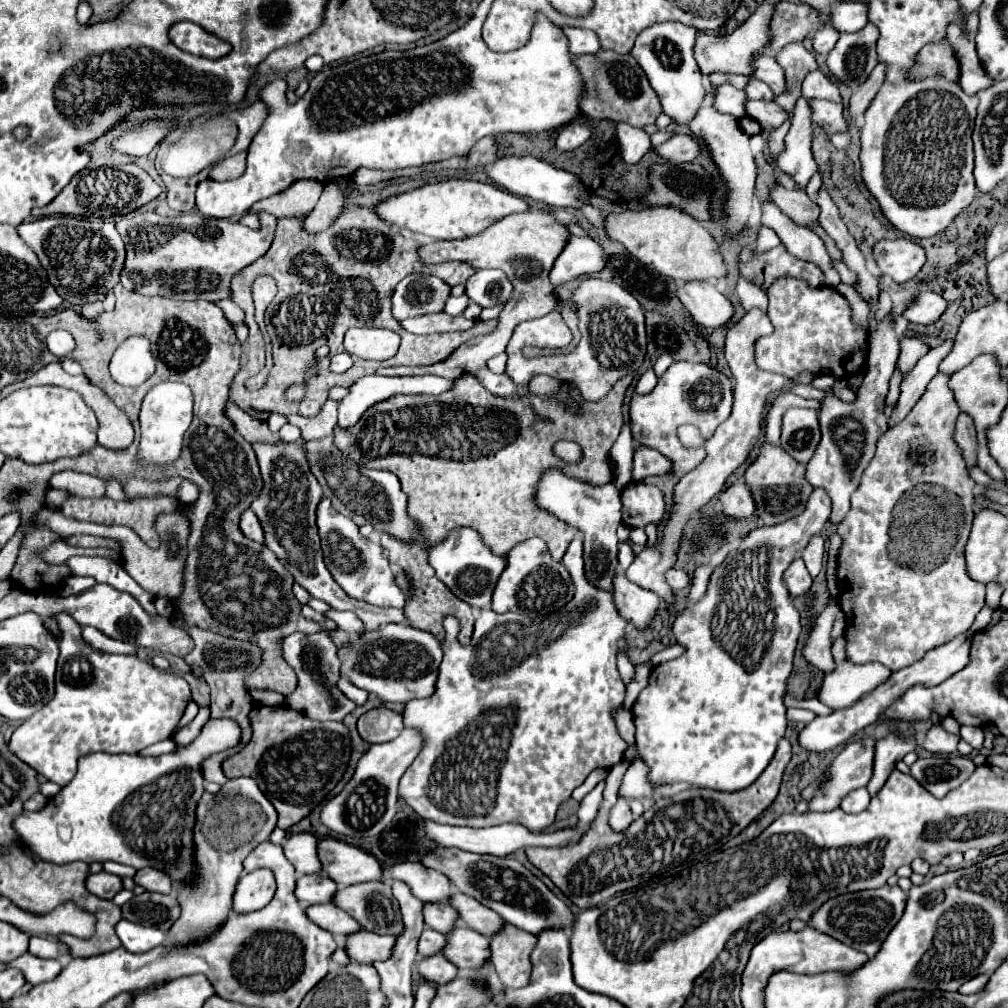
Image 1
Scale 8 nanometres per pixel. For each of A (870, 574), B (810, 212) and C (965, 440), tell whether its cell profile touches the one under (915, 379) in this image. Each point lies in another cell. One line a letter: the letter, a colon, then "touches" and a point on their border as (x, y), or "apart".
A: touches (915, 403)
B: apart
C: apart

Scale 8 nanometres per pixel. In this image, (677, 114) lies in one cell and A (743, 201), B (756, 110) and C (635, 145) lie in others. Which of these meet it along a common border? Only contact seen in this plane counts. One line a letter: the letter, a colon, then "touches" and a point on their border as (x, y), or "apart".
A: touches (696, 112)
B: apart
C: apart

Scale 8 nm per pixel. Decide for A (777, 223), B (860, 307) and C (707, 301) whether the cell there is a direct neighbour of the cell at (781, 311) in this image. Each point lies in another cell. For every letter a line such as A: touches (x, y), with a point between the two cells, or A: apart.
A: touches (831, 286)
B: touches (850, 311)
C: apart

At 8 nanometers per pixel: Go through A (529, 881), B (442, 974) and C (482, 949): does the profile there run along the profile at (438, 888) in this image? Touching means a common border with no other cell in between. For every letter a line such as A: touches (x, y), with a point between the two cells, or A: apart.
A: touches (440, 872)
B: apart
C: apart

